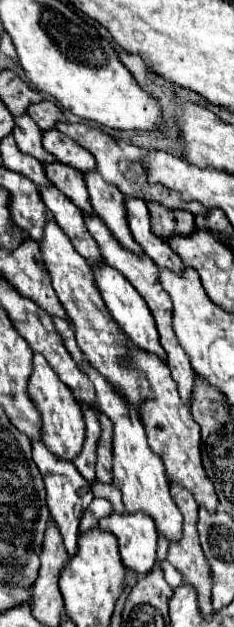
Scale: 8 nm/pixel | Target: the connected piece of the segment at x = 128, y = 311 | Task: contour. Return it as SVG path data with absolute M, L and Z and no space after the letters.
M92 263L92 273L94 273L94 283L110 311L110 315L114 317L114 321L120 325L120 329L132 339L134 345L138 345L140 349L146 349L150 353L156 353L158 357L166 359L164 357L164 349L160 349L160 339L158 339L158 333L156 333L156 323L152 321L152 313L150 309L146 307L146 301L140 297L140 293L132 287L132 283L116 269L112 269L110 265L106 263Z

